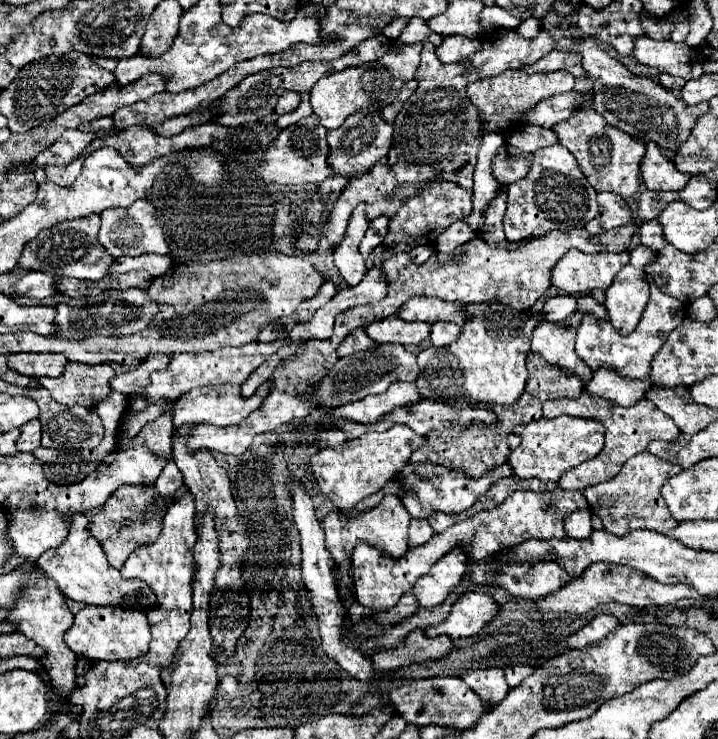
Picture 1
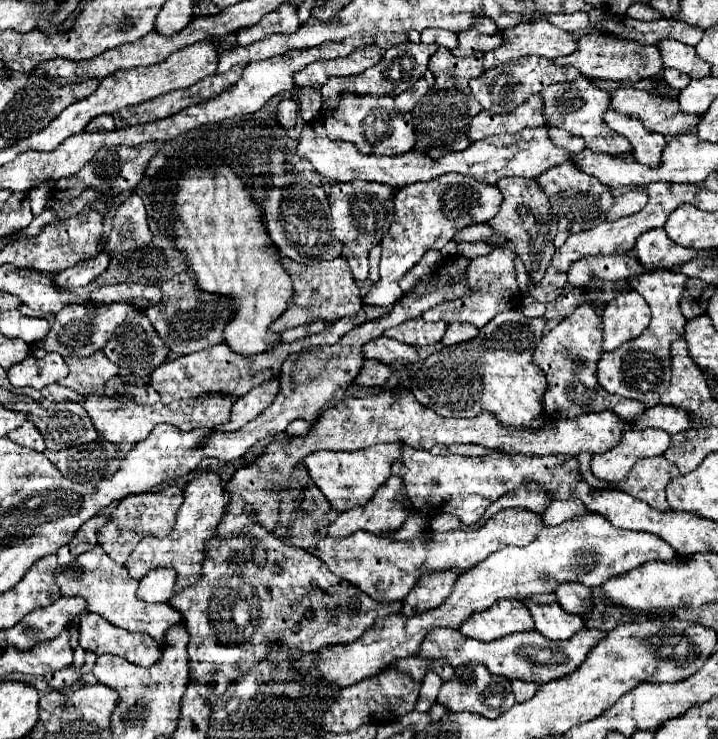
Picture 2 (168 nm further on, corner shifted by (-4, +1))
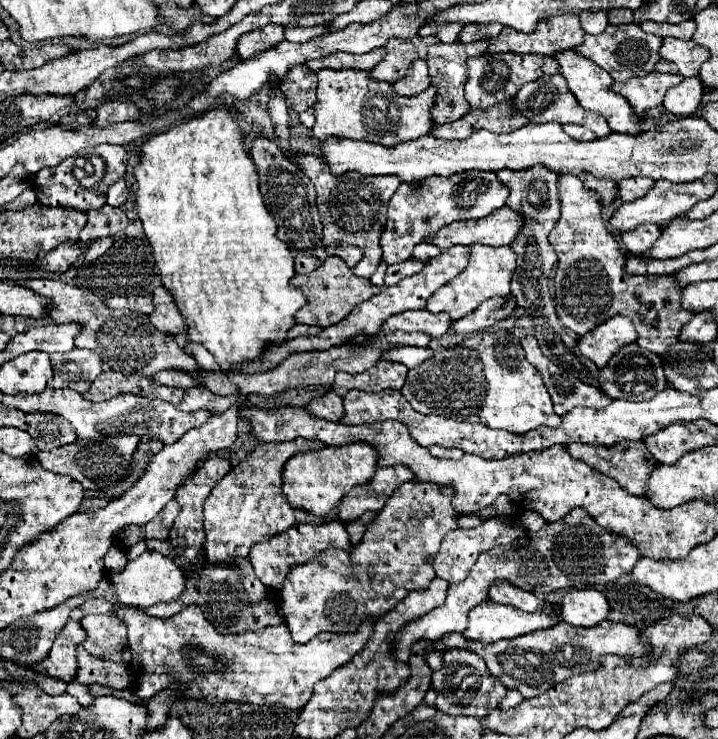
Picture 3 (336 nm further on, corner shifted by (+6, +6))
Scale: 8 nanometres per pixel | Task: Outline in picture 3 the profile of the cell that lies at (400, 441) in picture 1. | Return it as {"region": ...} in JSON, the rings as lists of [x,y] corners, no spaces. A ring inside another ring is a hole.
{"region":[[[353,442],[353,444],[345,444],[345,446],[325,446],[323,450],[297,454],[287,460],[287,464],[283,468],[283,494],[287,496],[287,500],[293,508],[303,508],[315,516],[327,516],[335,508],[335,504],[353,486],[365,486],[365,482],[369,482],[369,478],[373,478],[375,470],[377,470],[377,450],[373,450],[373,446],[369,446],[365,442]]]}

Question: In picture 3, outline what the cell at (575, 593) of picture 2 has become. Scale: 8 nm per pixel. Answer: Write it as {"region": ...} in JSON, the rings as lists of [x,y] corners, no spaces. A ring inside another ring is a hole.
{"region":[[[593,588],[567,592],[559,608],[561,620],[569,622],[571,626],[595,626],[609,614],[607,598]]]}

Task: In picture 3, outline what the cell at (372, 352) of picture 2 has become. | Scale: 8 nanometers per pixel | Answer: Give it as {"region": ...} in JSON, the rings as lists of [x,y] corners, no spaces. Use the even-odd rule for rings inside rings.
{"region":[[[393,346],[393,350],[389,350],[389,348],[383,350],[381,358],[383,360],[391,360],[391,362],[401,362],[407,368],[415,368],[423,360],[433,358],[433,350],[417,348],[417,346]]]}

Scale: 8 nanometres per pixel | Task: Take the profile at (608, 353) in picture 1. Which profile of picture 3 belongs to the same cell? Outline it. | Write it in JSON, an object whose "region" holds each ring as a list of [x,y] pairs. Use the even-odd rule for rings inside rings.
{"region":[[[631,342],[629,346],[623,346],[623,350],[617,352],[609,360],[609,366],[605,366],[605,370],[599,370],[599,386],[609,398],[615,398],[615,400],[617,398],[623,398],[629,402],[651,400],[657,392],[667,388],[663,360],[661,360],[661,356],[657,356],[653,352],[641,350],[641,346],[637,346],[637,342]]]}

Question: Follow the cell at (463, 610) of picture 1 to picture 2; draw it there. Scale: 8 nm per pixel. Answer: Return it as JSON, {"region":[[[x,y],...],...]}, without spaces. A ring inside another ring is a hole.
{"region":[[[503,599],[495,603],[495,607],[475,615],[475,619],[469,619],[459,631],[465,637],[473,637],[479,641],[495,641],[505,635],[531,629],[535,629],[535,621],[525,603],[517,599]]]}

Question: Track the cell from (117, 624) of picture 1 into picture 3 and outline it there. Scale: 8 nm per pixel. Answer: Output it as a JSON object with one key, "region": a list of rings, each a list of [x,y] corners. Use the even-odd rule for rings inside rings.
{"region":[[[113,614],[85,616],[81,620],[81,626],[87,634],[87,638],[81,642],[81,646],[91,656],[101,658],[101,660],[121,662],[121,664],[131,662],[125,624],[117,622],[117,618],[113,618]]]}

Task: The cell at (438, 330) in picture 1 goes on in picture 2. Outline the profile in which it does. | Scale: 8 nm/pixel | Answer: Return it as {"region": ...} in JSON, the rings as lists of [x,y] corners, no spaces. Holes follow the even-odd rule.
{"region":[[[451,323],[447,327],[447,333],[443,337],[443,345],[457,345],[457,343],[463,343],[463,341],[471,341],[479,335],[479,329],[475,325],[469,325],[469,323]]]}

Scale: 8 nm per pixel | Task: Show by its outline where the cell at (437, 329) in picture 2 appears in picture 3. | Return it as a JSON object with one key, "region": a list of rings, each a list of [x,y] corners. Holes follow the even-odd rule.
{"region":[[[407,310],[405,314],[397,314],[383,322],[381,332],[423,332],[431,338],[439,338],[449,328],[449,314],[431,314],[427,310]]]}

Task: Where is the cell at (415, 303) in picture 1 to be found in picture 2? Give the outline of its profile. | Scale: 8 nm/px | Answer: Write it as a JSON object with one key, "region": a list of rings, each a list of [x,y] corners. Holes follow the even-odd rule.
{"region":[[[493,249],[489,255],[475,257],[466,270],[469,295],[431,307],[429,311],[423,313],[423,319],[445,321],[445,323],[461,321],[461,323],[473,323],[477,327],[483,327],[495,315],[515,309],[519,305],[519,287],[515,281],[515,257],[517,255],[511,249]]]}

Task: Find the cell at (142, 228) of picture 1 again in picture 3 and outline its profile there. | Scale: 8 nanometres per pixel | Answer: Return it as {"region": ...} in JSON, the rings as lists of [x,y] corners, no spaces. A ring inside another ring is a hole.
{"region":[[[119,180],[117,184],[109,186],[109,192],[107,192],[109,206],[125,206],[127,200],[129,200],[129,190],[125,186],[125,180]]]}

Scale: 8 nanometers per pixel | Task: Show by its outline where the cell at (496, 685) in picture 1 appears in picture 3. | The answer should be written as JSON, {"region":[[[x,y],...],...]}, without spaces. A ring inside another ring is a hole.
{"region":[[[453,648],[443,654],[443,668],[433,674],[433,690],[437,694],[435,706],[449,716],[475,716],[485,718],[493,708],[497,708],[507,692],[507,686],[489,674],[485,662],[469,650]]]}

